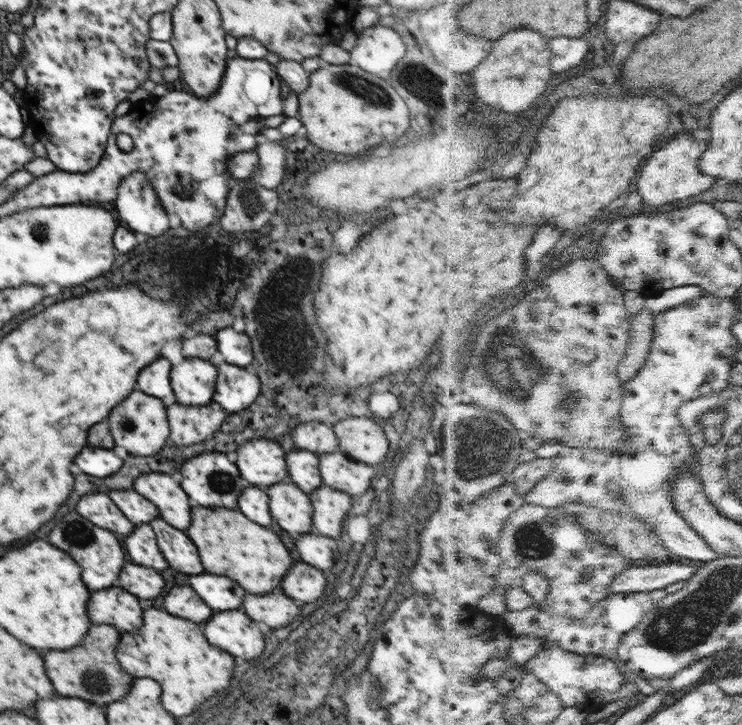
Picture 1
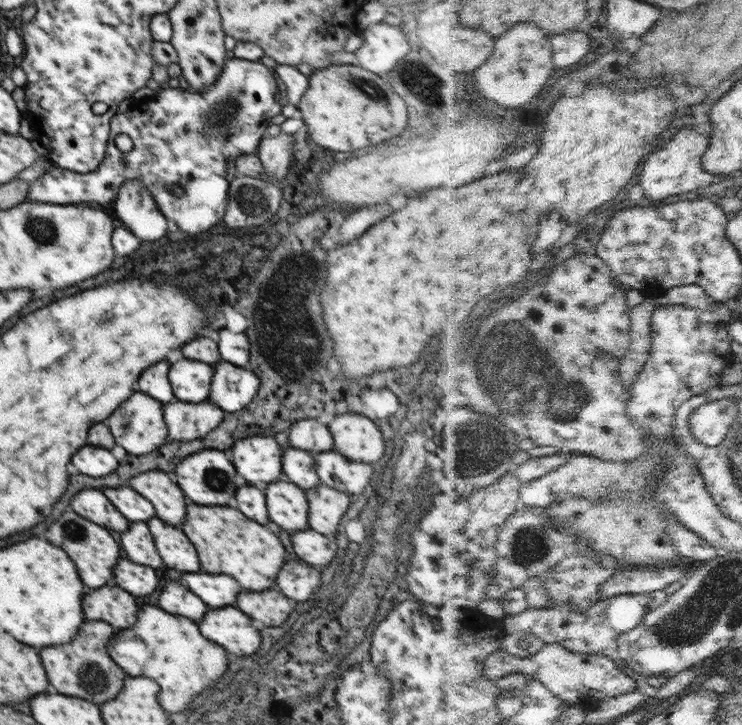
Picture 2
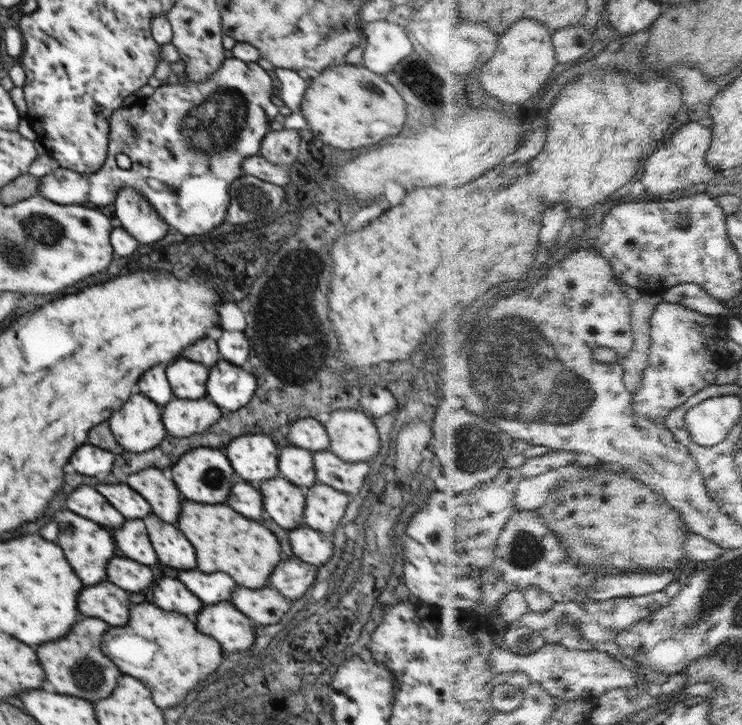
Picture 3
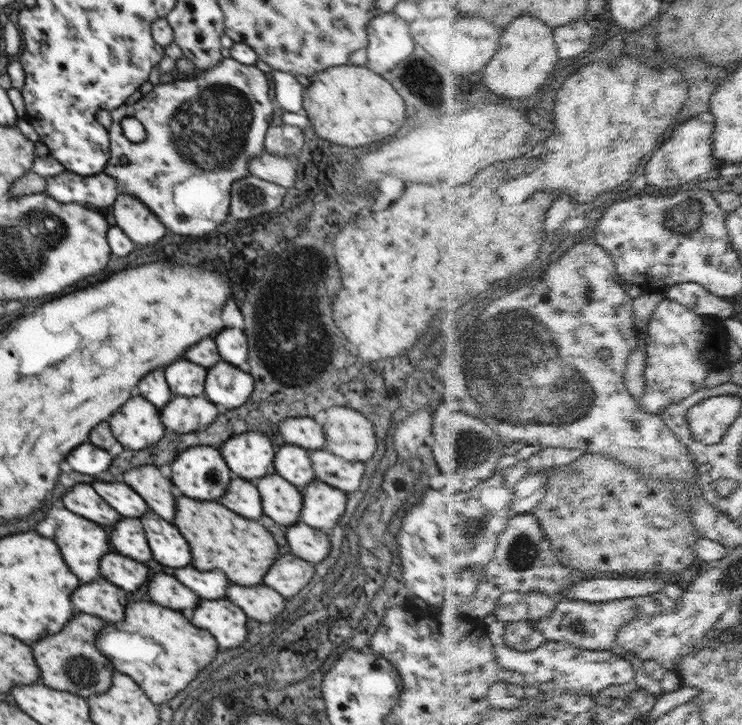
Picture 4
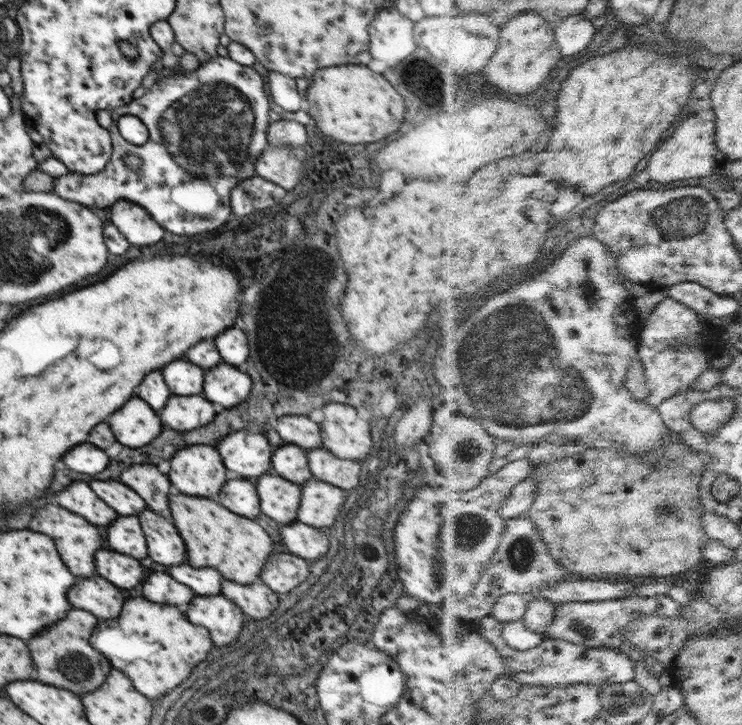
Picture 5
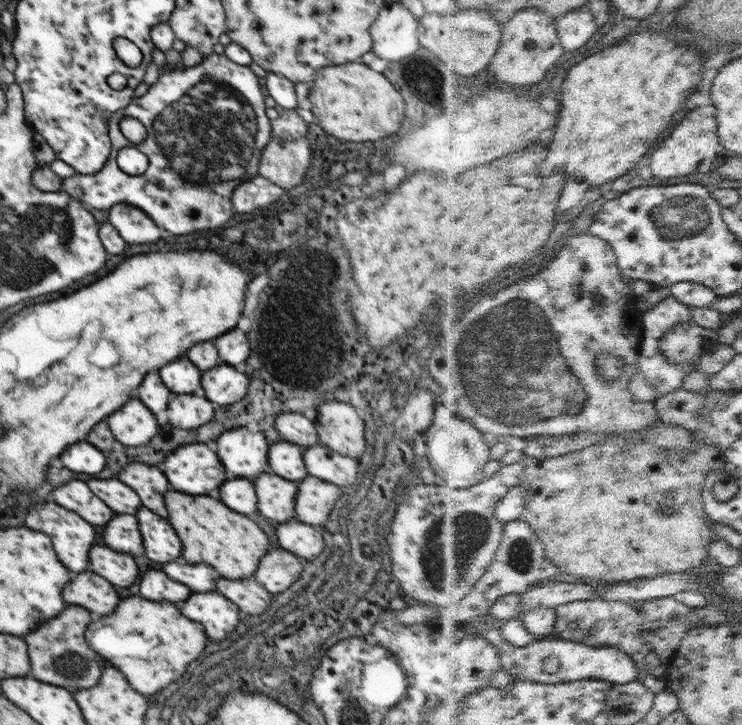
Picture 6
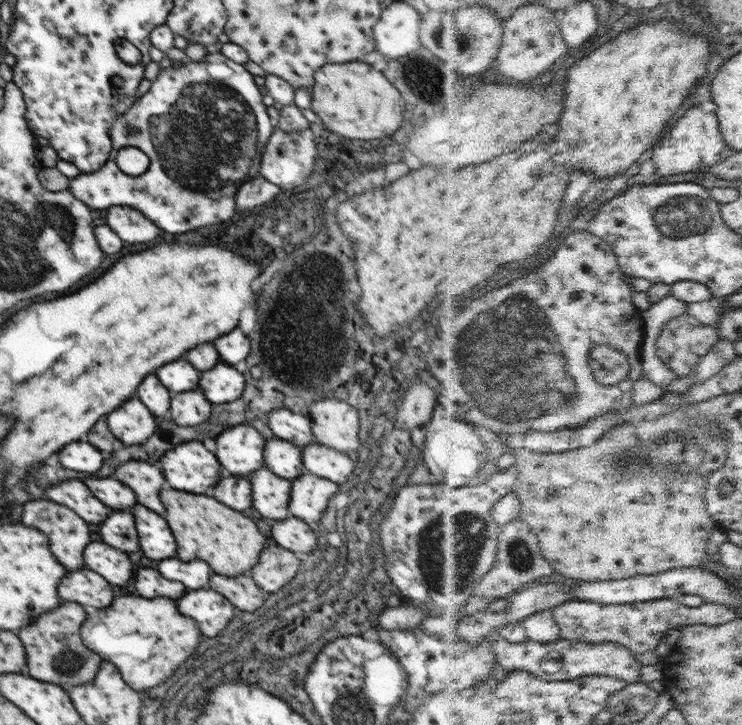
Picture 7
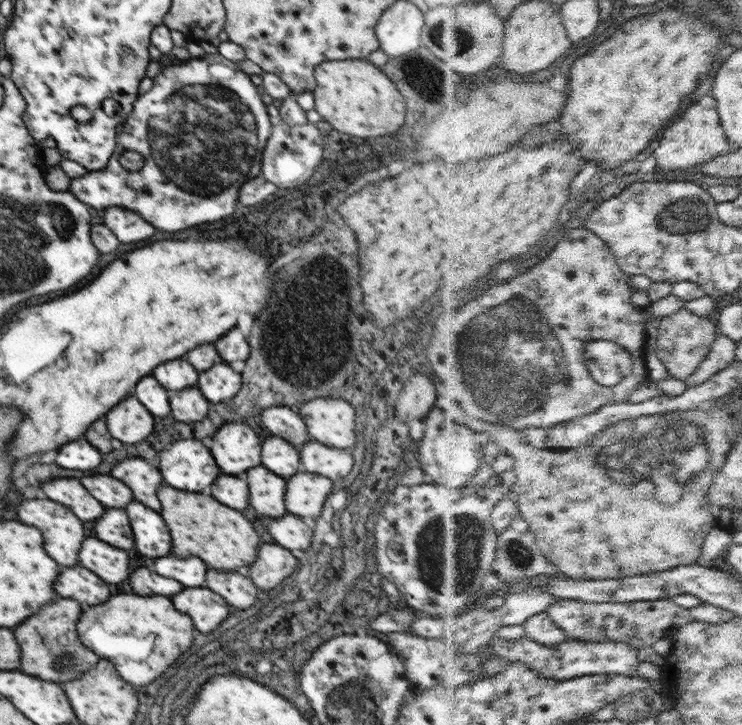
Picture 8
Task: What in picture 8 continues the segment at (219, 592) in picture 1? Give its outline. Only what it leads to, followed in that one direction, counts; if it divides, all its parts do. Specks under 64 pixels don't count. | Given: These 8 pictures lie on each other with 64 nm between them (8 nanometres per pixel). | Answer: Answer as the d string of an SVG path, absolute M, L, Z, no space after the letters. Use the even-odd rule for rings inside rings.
M164 556L154 560L154 570L156 574L170 576L184 586L204 586L204 576L208 566L196 556L188 556L188 558Z

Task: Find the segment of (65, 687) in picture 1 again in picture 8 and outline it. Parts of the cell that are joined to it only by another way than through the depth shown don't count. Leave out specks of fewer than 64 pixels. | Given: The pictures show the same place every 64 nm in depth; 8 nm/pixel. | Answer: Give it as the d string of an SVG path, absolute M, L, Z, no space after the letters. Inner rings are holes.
M56 598L44 604L36 614L26 618L14 630L14 638L20 646L20 671L42 680L58 684L76 679L98 662L98 655L79 639L76 623L80 618L80 604L72 598Z

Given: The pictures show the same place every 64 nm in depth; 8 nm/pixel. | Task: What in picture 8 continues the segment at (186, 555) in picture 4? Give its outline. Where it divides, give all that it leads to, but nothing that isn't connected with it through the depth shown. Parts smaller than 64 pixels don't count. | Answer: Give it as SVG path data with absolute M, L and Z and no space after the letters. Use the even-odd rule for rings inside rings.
M130 502L126 506L126 514L130 518L134 544L140 554L158 558L170 552L170 534L158 512L142 506L140 502Z

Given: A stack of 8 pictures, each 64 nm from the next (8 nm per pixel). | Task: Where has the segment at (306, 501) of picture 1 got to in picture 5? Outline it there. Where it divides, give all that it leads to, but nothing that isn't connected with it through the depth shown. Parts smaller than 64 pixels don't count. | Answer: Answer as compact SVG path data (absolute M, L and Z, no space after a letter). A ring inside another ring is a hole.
M270 472L258 477L256 488L262 514L280 524L287 525L297 520L301 499L299 485Z

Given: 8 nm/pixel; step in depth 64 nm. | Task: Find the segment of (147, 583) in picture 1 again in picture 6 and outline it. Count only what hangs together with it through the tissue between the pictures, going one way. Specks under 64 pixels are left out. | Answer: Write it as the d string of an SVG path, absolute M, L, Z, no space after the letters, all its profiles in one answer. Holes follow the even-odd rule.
M94 544L88 552L90 568L112 582L114 586L130 586L138 578L138 566L128 554L120 554L110 550L108 546L98 546Z

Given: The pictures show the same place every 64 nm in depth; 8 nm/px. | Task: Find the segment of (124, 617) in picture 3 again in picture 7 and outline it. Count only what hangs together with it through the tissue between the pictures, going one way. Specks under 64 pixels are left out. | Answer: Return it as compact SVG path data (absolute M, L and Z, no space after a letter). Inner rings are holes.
M80 568L80 570L68 572L62 578L58 586L58 596L84 606L104 608L104 606L110 606L114 592L112 592L112 586L104 582L104 578L100 578L100 574Z

